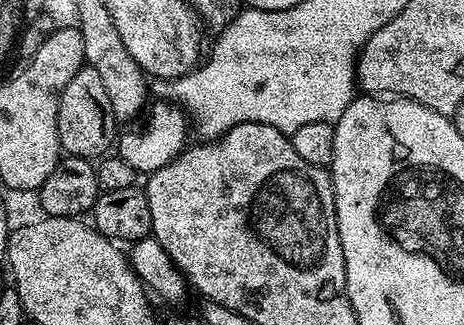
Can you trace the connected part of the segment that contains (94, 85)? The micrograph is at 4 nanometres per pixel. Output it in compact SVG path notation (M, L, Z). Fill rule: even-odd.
M85 67L66 83L58 103L58 139L60 148L69 157L99 159L113 148L118 137L118 122L112 114L110 95L106 95L106 86L98 76L98 71Z

